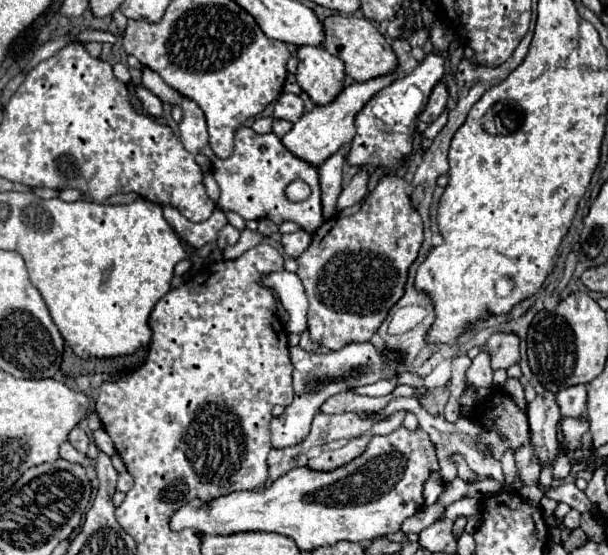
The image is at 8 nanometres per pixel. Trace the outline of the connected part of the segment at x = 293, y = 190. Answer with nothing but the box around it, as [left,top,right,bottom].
[286,181,310,201]

